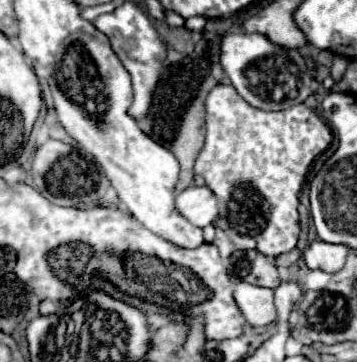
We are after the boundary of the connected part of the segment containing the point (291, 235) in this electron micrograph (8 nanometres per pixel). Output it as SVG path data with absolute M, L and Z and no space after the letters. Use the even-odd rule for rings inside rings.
M215 86L205 102L205 146L195 162L195 184L213 190L219 202L217 226L223 228L237 250L257 250L265 256L279 256L295 248L299 240L299 190L313 160L331 144L329 126L307 106L295 104L279 112L253 108L233 86Z

